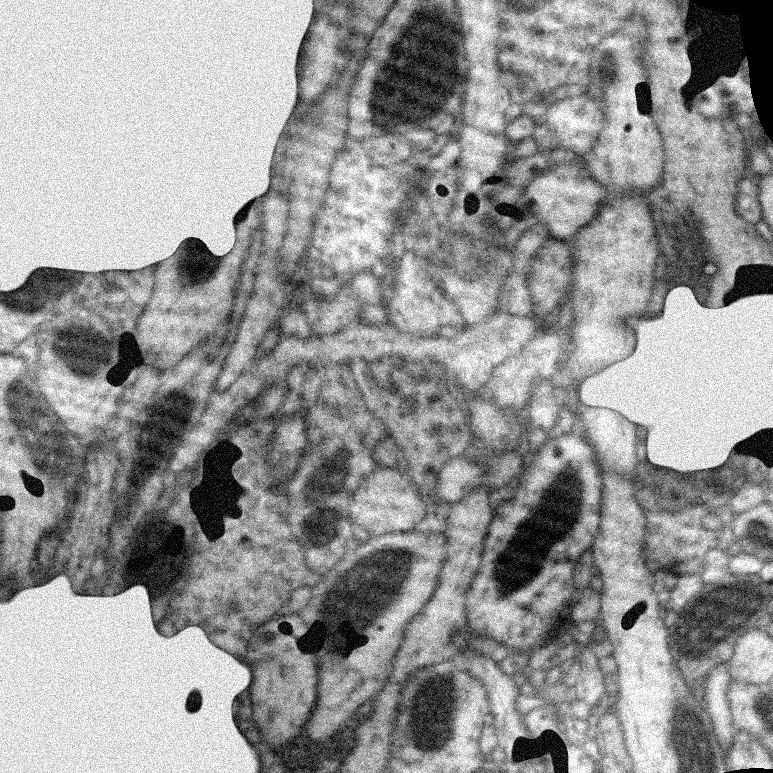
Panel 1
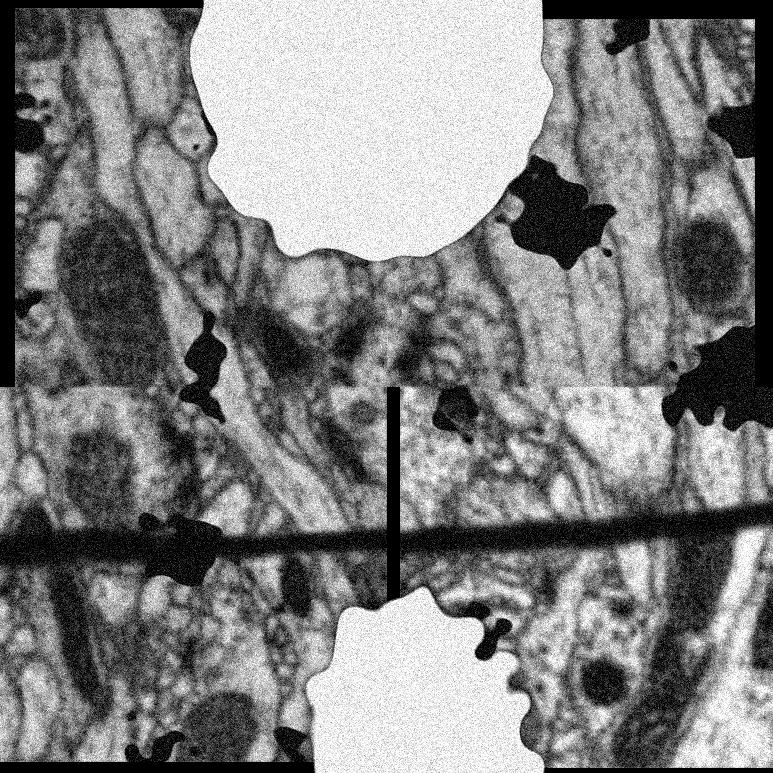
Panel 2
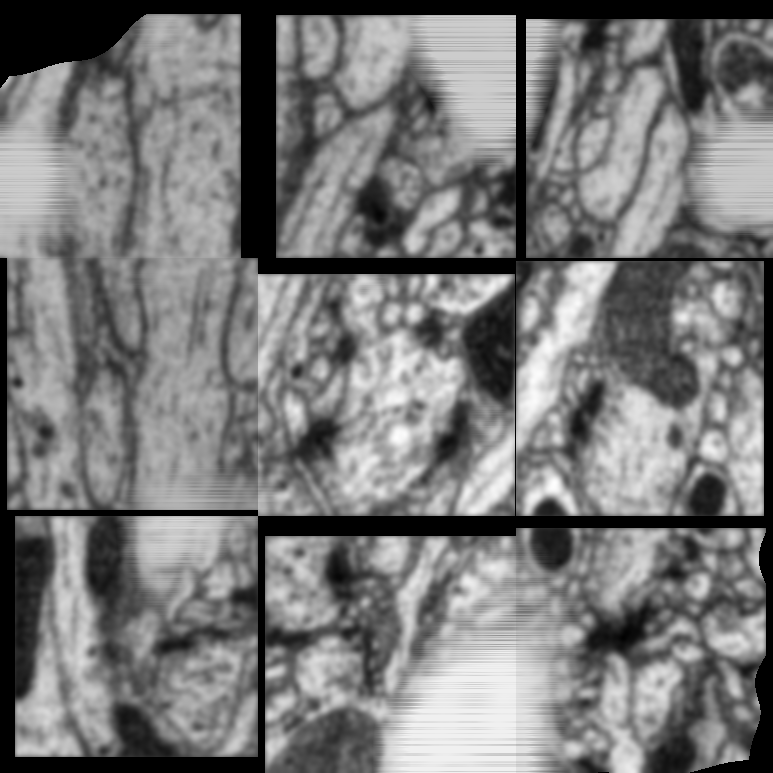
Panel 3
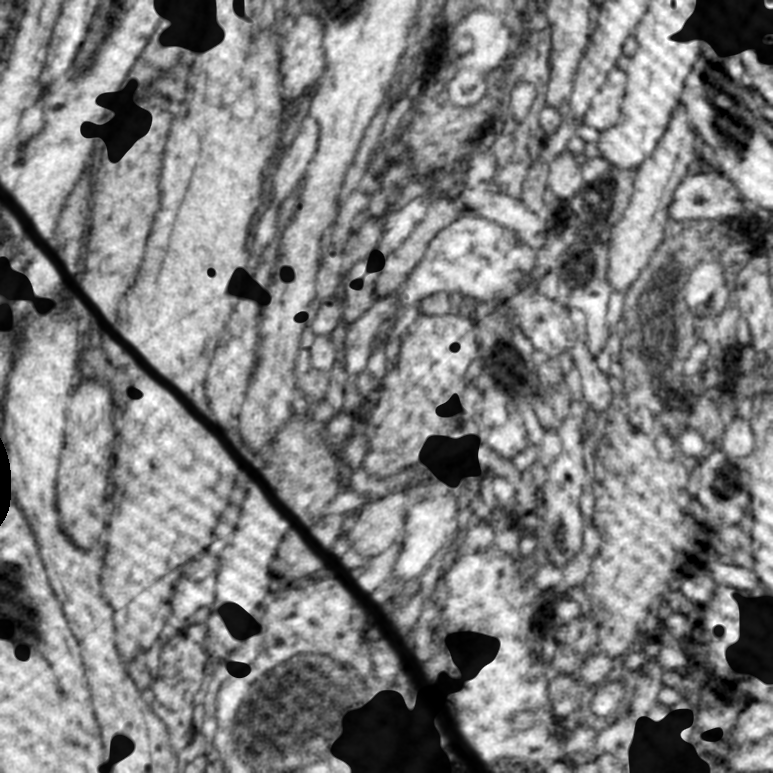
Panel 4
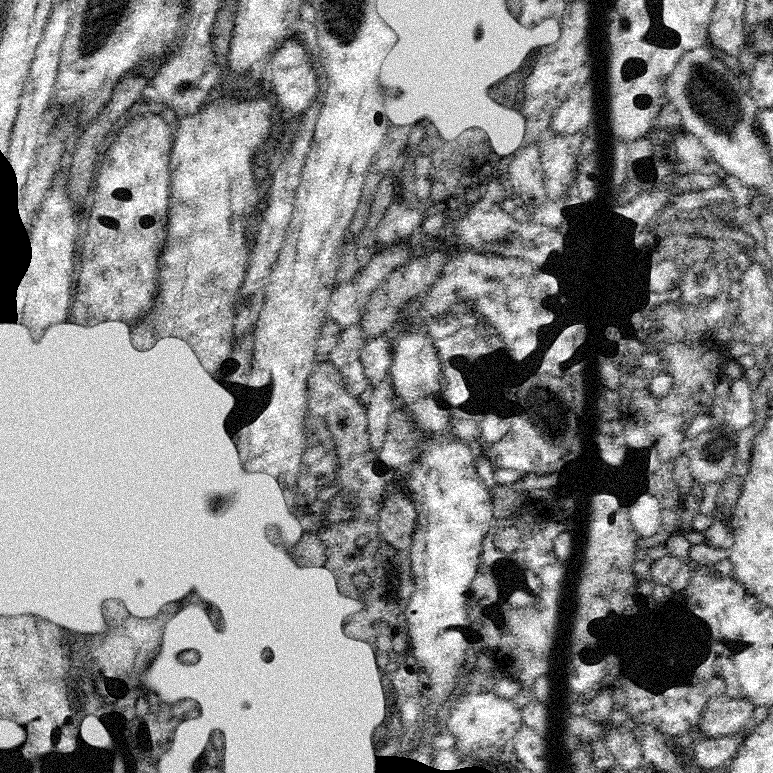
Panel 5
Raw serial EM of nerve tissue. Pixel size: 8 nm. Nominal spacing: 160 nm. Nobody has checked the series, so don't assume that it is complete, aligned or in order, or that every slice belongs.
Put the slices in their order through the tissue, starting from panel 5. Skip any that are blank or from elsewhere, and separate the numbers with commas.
5, 4, 3, 2, 1

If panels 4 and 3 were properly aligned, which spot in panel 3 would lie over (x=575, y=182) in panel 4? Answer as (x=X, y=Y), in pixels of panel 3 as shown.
(x=567, y=215)

